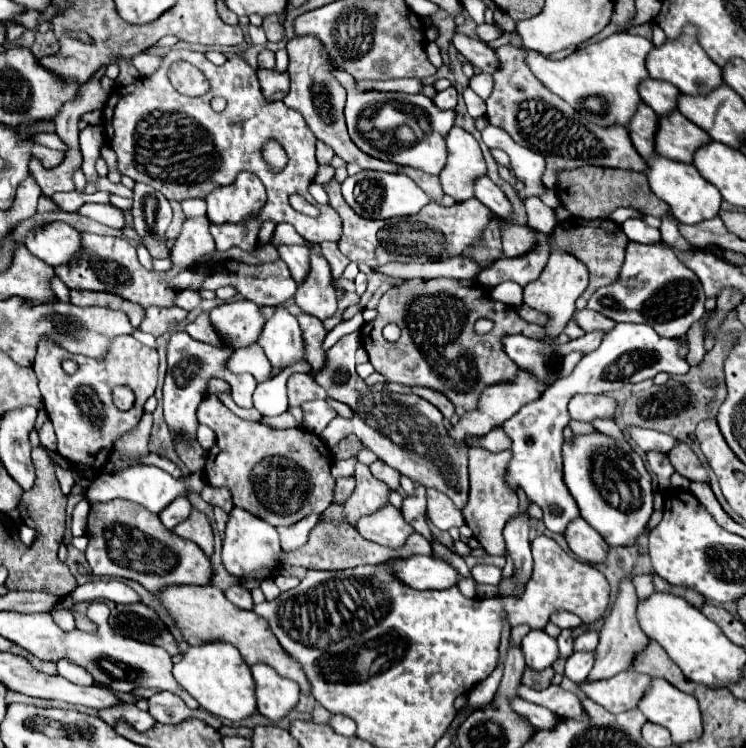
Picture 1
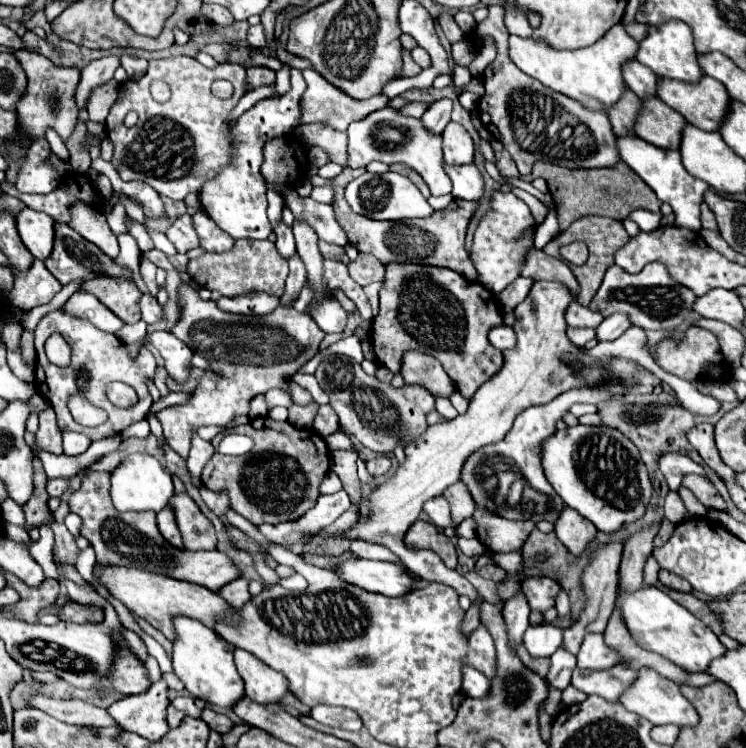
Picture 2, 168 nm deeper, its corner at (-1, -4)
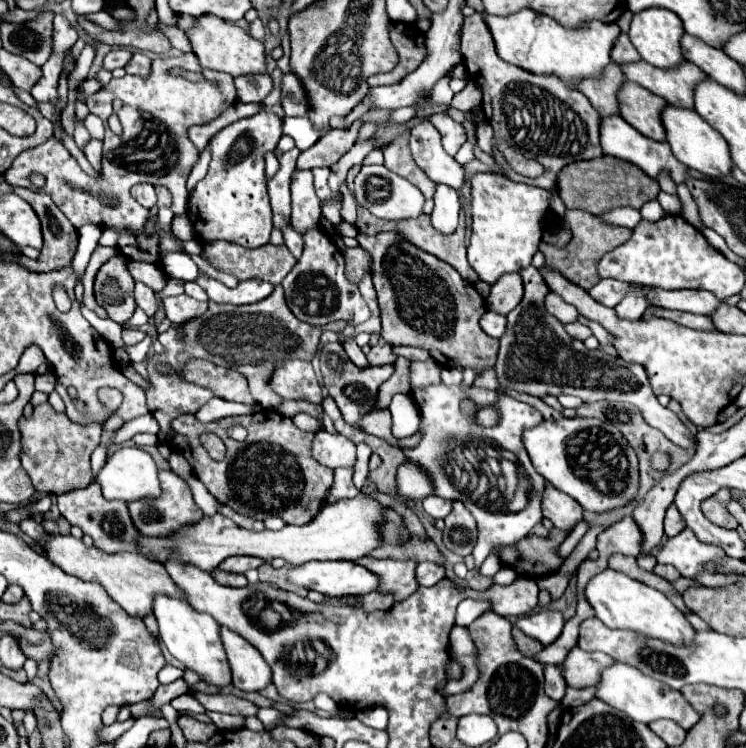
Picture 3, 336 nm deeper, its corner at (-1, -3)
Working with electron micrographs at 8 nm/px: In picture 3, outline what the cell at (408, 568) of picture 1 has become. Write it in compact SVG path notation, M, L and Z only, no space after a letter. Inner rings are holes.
M310 561L290 571L290 581L322 595L366 595L378 589L380 577L354 561Z

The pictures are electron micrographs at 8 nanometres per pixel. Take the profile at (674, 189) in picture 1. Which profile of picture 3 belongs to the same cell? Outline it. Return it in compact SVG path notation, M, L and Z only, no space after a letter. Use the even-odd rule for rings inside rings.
M604 117L602 123L600 123L600 145L604 149L604 155L612 155L612 157L618 157L618 159L624 159L624 161L630 161L632 165L640 167L648 177L652 179L658 179L658 175L662 171L666 171L672 181L676 185L682 185L686 183L686 177L688 177L688 167L684 163L680 163L674 155L672 155L672 149L668 143L656 143L648 137L644 137L642 133L636 133L636 129L632 129L626 121L622 121L620 117Z

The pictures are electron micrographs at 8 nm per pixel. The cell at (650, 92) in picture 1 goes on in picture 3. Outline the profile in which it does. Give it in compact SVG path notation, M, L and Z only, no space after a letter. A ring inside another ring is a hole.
M622 33L612 49L612 61L616 61L618 65L624 65L624 63L638 63L642 61L642 57L638 55L638 51L634 49L634 45L630 43L628 35Z

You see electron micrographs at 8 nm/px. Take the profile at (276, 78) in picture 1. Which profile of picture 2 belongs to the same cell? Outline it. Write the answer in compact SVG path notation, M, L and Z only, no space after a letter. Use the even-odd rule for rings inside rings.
M298 68L290 70L290 82L292 88L282 98L264 98L256 106L252 106L248 112L244 112L236 124L230 128L230 146L232 146L232 158L216 178L208 180L198 198L202 200L202 210L232 238L250 238L250 240L266 240L272 232L272 224L266 216L266 186L264 178L260 174L260 166L264 162L262 148L268 140L276 136L290 134L300 120L300 98L306 90L306 82L302 78L302 72Z

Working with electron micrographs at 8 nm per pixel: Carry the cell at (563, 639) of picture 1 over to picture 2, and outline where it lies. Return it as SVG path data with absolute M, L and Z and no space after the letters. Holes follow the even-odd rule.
M558 648L552 656L550 656L550 670L548 670L548 684L564 690L566 686L570 686L570 676L572 670L576 668L576 656L572 656L570 652L566 652L564 648Z

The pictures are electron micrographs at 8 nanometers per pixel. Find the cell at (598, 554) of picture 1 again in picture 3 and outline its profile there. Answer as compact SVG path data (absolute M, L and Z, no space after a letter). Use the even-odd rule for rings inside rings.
M548 485L544 493L544 517L548 517L556 529L570 533L584 519L584 509L566 493Z

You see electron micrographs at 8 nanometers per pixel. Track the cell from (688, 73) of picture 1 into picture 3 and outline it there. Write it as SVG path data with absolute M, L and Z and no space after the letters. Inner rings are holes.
M646 9L634 15L628 37L644 61L660 69L672 69L684 63L680 45L684 33L676 13L668 13L668 9Z

